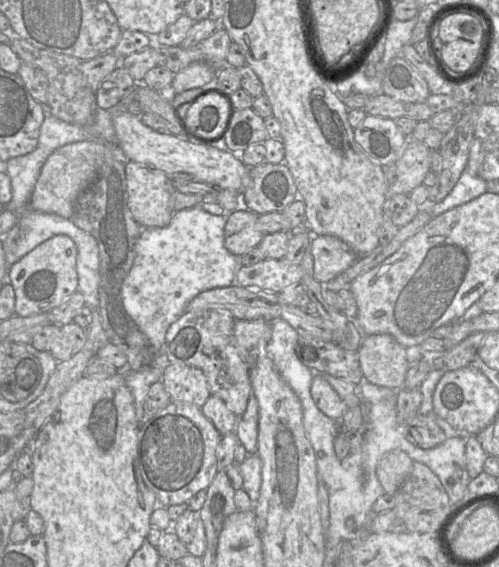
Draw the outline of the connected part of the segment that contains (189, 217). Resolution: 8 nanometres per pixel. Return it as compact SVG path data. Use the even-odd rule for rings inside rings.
M196 205L192 208L183 209L180 211L177 211L173 214L171 222L166 226L162 228L143 228L140 238L137 241L136 244L136 256L133 262L133 265L125 277L122 287L121 287L121 295L122 295L122 301L123 306L128 313L128 315L132 318L132 320L136 323L136 325L139 327L139 329L143 332L143 334L148 338L149 343L151 345L151 361L148 366L145 368L139 370L139 371L132 371L126 368L125 370L118 370L119 372L123 373L125 383L129 390L132 393L133 399L134 399L134 407L135 407L135 413L137 421L140 424L140 427L145 421L149 418L146 418L144 416L144 402L146 399L146 396L148 394L148 391L152 384L154 384L157 381L162 380L163 372L166 368L166 366L169 364L167 355L166 355L166 343L165 343L165 337L166 332L170 325L174 323L176 320L180 318L180 316L185 313L187 305L189 302L196 297L201 292L211 290L213 288L221 288L221 287L228 287L235 283L235 274L239 266L242 266L240 264L240 257L237 257L233 254L231 254L224 246L224 227L227 221L227 214L224 215L213 215L201 208L200 205Z

